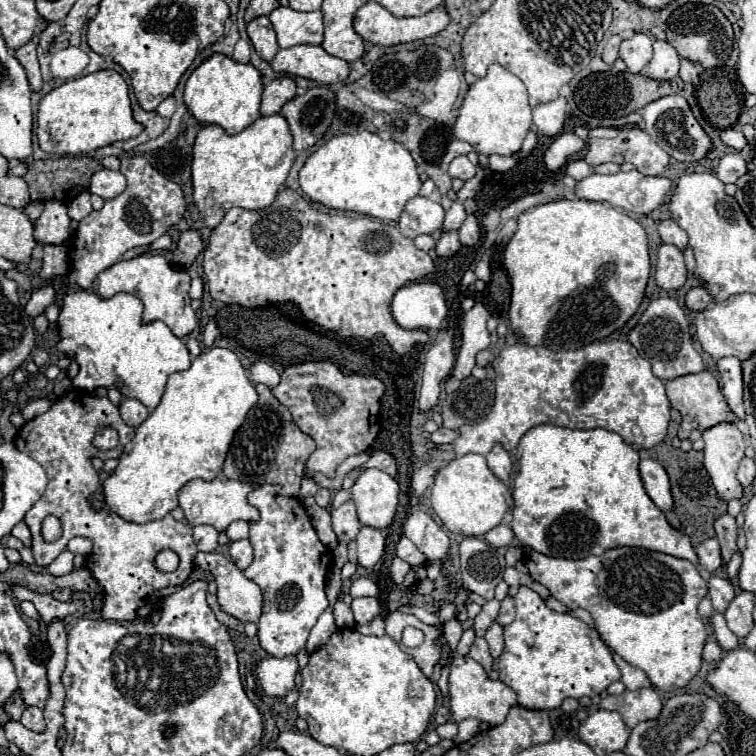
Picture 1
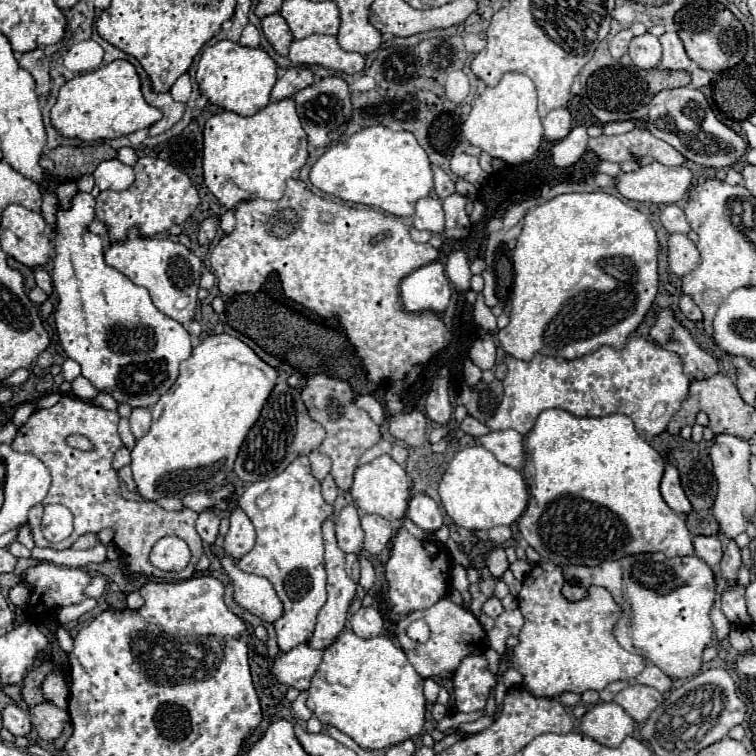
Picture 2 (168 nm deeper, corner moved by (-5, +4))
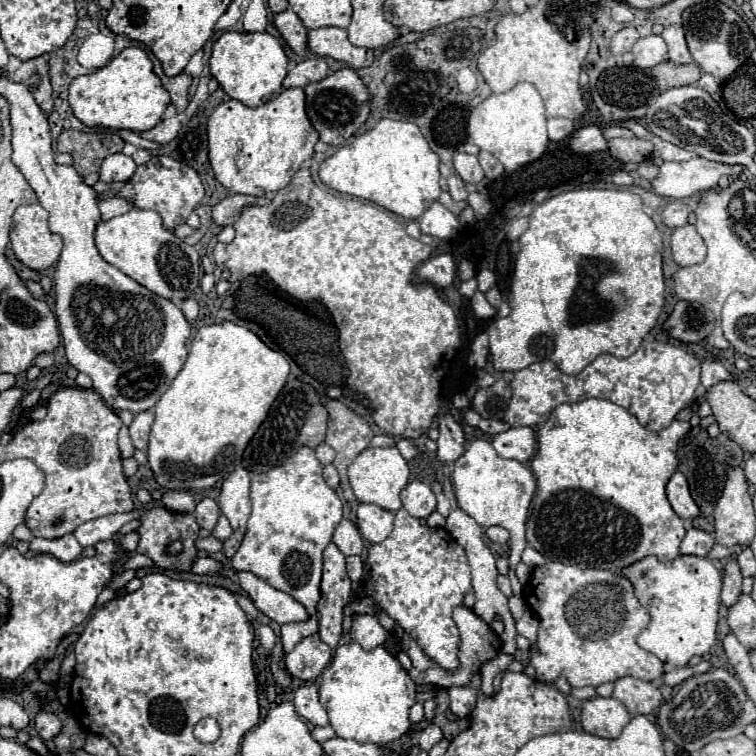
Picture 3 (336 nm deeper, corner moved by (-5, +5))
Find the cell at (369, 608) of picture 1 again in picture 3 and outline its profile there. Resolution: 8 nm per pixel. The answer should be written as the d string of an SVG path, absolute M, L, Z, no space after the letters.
M356 615L350 637L352 641L358 641L362 649L374 649L386 641L386 631L378 623L376 615Z

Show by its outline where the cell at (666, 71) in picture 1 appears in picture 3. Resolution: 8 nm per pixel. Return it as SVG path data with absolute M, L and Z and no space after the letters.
M670 25L664 29L662 33L666 45L668 45L668 57L672 63L680 65L680 63L692 63L692 55L686 47L686 39L684 39L684 29L680 25Z

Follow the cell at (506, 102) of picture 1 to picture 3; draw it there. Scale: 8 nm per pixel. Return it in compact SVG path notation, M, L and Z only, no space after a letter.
M518 83L506 93L492 93L478 107L474 107L470 111L466 131L474 145L492 153L504 165L504 169L512 173L518 167L536 161L544 153L546 145L550 143L548 119L554 117L546 117L546 103L534 85Z

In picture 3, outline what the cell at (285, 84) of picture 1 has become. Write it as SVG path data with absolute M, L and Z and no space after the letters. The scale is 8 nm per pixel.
M310 57L302 63L298 63L296 67L292 67L282 83L284 89L292 89L292 87L306 87L308 83L316 83L320 79L324 79L328 73L328 65L322 57Z

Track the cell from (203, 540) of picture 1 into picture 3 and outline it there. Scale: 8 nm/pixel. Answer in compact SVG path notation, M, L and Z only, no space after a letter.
M204 497L204 499L196 505L194 515L196 515L196 521L198 521L198 525L200 525L202 529L212 531L212 529L216 527L218 517L220 517L220 507L218 507L210 497Z

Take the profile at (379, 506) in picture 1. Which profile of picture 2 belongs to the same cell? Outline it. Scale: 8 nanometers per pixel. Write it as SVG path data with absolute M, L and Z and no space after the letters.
M382 454L378 458L374 458L368 464L362 464L356 468L354 472L354 484L350 490L356 506L366 512L366 514L378 514L384 516L390 522L402 520L404 527L419 540L430 540L432 535L417 527L407 516L406 508L408 508L408 496L410 496L410 484L408 484L408 476L406 470L394 462L388 454Z

